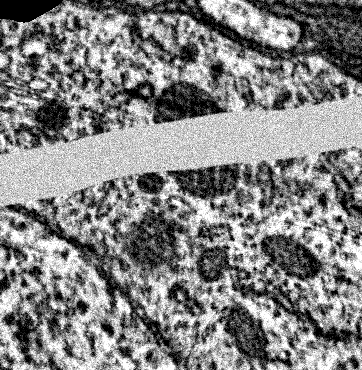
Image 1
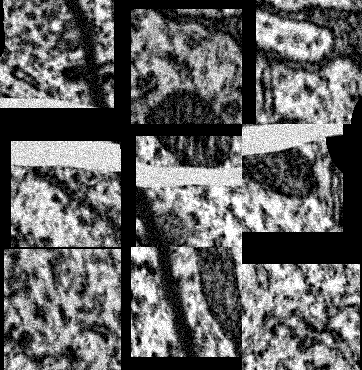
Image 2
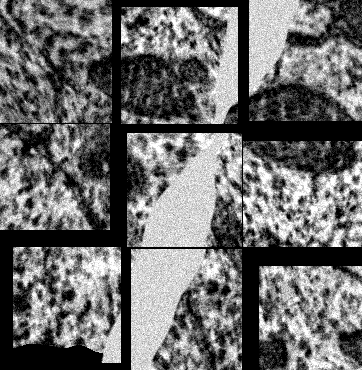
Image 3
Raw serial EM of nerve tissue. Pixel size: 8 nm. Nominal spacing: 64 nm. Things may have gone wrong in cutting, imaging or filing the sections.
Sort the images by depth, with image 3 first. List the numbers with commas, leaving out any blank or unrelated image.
3, 2, 1

